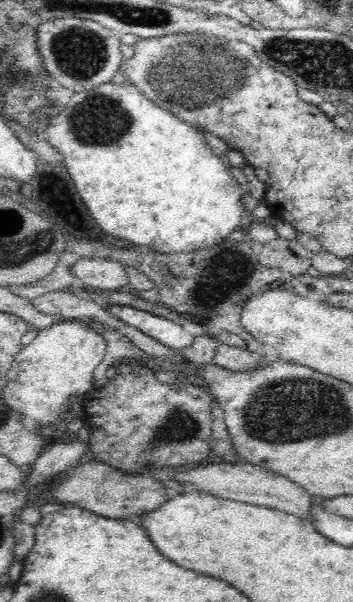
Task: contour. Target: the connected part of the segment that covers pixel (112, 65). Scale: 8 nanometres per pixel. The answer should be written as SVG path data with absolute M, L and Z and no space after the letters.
M67 17L41 22L35 42L47 76L74 93L95 90L103 83L110 83L115 73L122 71L125 61L120 50L120 35L89 19Z

